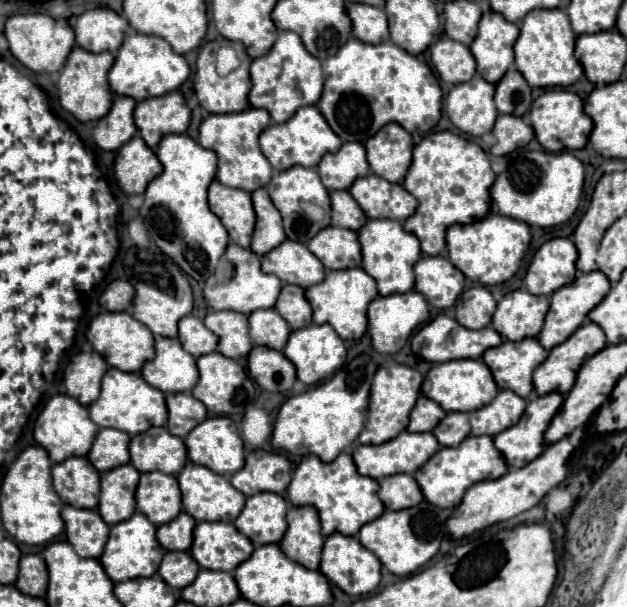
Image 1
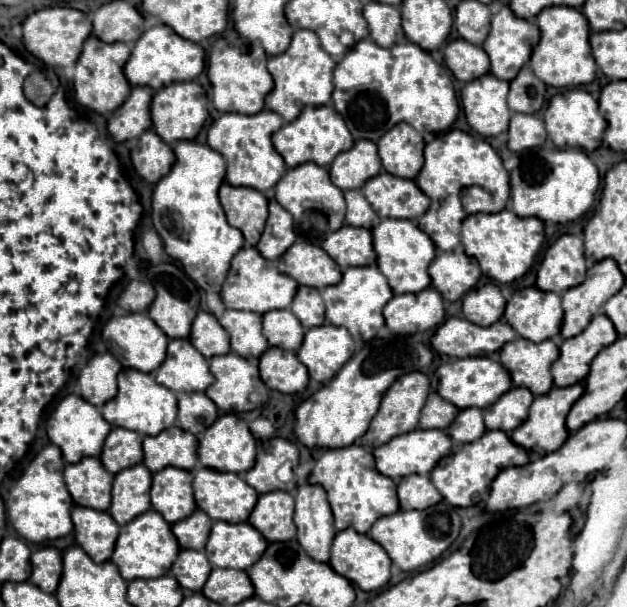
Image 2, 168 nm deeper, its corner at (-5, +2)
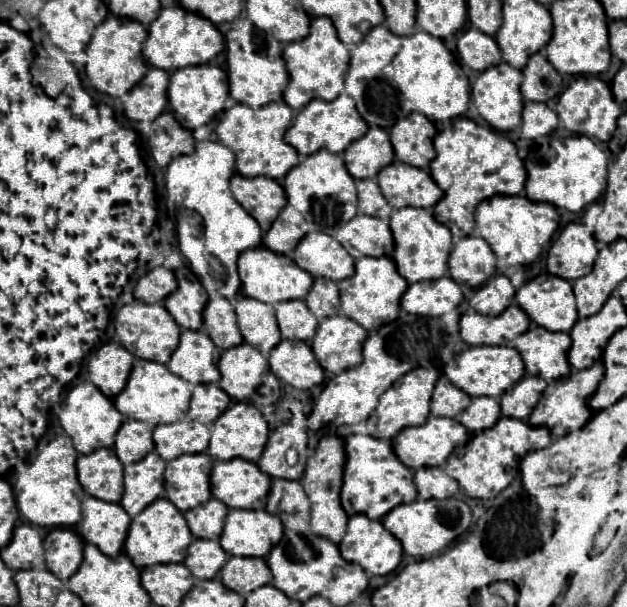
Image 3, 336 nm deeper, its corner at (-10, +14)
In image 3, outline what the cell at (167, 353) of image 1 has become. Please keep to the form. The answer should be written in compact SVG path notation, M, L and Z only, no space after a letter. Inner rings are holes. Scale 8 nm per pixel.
M181 330L179 344L171 354L169 360L169 370L177 376L181 376L187 384L201 384L201 382L217 382L219 380L219 370L217 370L217 360L219 360L221 350L203 334L201 330Z

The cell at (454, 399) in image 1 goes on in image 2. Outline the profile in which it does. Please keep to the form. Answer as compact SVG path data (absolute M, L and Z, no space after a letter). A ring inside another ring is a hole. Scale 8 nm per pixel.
M482 356L482 358L460 358L454 362L448 362L448 364L438 368L436 378L438 378L436 392L442 394L442 398L452 402L460 410L470 408L470 406L486 408L486 406L490 406L490 402L494 402L494 398L500 398L512 386L510 372L496 358L486 358L486 356Z

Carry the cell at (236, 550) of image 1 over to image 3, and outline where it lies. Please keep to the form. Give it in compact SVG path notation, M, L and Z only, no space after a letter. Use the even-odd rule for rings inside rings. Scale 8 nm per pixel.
M263 508L227 512L223 530L217 538L225 554L237 556L265 556L271 544L281 538L281 522Z

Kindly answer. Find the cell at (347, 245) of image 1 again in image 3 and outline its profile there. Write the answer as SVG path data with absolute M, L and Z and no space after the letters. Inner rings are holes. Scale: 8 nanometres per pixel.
M357 212L347 220L335 236L351 256L389 256L391 254L391 230L385 220Z

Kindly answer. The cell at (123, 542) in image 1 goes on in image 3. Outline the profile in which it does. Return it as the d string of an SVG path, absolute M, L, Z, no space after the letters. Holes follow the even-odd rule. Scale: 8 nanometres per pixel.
M161 496L155 502L149 502L137 516L131 518L123 552L133 560L137 568L145 568L159 562L183 562L185 550L191 540L193 534L189 532L183 514L167 498Z

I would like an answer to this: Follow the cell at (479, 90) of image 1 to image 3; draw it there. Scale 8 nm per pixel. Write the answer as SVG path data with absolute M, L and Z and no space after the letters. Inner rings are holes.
M499 62L495 66L489 66L487 70L481 70L481 74L475 78L471 86L471 102L475 110L485 118L489 126L495 130L511 130L519 126L521 122L521 108L523 108L523 98L519 94L519 82L523 80L521 70L513 68L507 62Z

